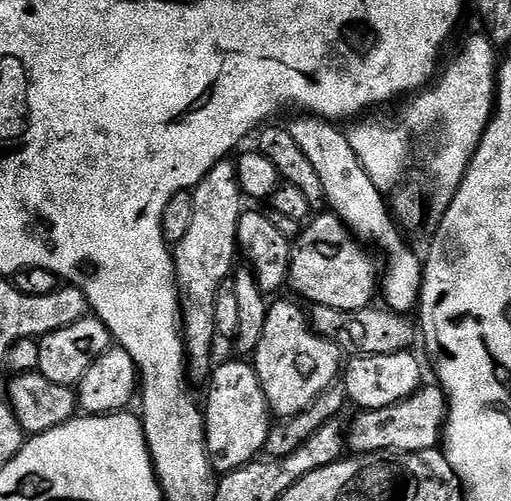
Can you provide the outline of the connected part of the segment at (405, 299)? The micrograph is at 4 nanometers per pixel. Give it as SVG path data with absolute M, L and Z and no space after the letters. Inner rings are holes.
M311 114L297 116L300 116L297 120L287 121L286 127L290 138L294 138L294 142L298 142L298 146L302 149L302 154L306 154L306 158L314 166L315 172L318 173L318 178L322 178L322 190L326 190L327 207L345 224L357 240L361 242L372 240L373 246L382 255L388 256L388 261L382 264L382 279L378 284L382 296L384 292L383 307L390 312L415 313L420 303L420 287L424 281L424 265L421 257L419 255L416 257L412 253L411 246L404 241L405 233L398 227L385 193L380 192L378 186L374 186L374 182L370 182L370 174L366 174L362 162L358 162L358 158L354 154L354 148L350 146L348 141L347 131L343 127L337 126L333 121Z

